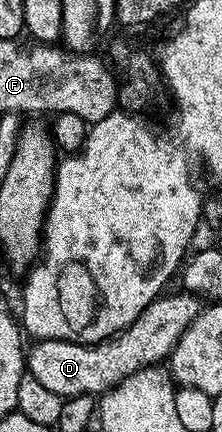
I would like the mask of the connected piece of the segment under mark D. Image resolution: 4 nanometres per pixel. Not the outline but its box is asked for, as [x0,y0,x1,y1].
[24,290,200,398]

